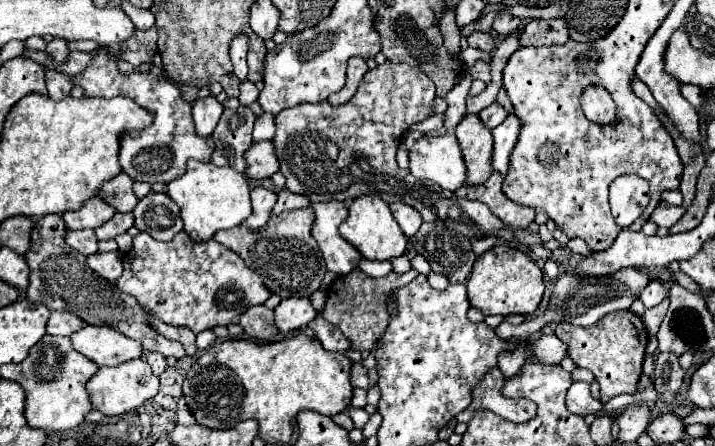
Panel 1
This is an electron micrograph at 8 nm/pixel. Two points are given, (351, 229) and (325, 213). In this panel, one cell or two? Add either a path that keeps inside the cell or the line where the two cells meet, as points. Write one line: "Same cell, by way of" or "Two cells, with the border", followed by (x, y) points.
Two cells, with the border (348, 208), (347, 218), (340, 224), (338, 232), (346, 242), (352, 244), (360, 252), (363, 259)

